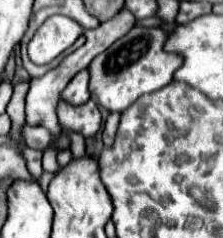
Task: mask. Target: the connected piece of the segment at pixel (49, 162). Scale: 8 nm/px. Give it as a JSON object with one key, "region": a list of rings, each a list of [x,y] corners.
{"region":[[[48,148],[43,152],[42,166],[44,171],[50,173],[57,173],[60,170],[60,166],[57,163],[57,152],[53,148]]]}

